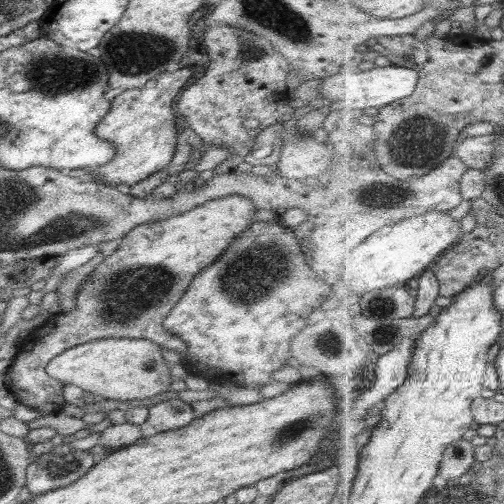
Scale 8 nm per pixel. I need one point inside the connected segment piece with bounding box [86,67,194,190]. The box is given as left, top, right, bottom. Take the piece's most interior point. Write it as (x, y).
(141, 124)

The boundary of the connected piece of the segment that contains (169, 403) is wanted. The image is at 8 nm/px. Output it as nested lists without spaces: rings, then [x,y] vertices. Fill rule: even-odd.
[[[177,397],[160,400],[149,406],[148,420],[142,424],[143,436],[176,430],[185,427],[196,419],[190,403]]]

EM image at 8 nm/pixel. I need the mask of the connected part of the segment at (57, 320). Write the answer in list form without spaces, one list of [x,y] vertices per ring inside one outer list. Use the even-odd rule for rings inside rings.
[[[224,196],[208,200],[205,204],[172,218],[160,219],[158,222],[142,224],[128,232],[119,243],[119,248],[92,272],[76,294],[76,304],[68,312],[60,312],[50,316],[48,321],[30,331],[30,334],[18,346],[17,355],[3,378],[8,390],[14,394],[20,403],[28,408],[37,410],[41,415],[65,411],[63,390],[65,383],[54,380],[46,373],[46,366],[58,354],[92,340],[102,338],[132,338],[147,339],[161,348],[178,352],[183,358],[183,364],[197,370],[197,374],[204,376],[210,382],[215,382],[211,376],[221,374],[216,368],[206,368],[204,364],[190,362],[187,352],[182,346],[179,337],[172,336],[163,328],[163,320],[172,311],[174,304],[186,292],[190,280],[198,275],[204,268],[218,260],[219,256],[246,228],[256,223],[254,216],[256,208],[253,201],[246,196]]]

